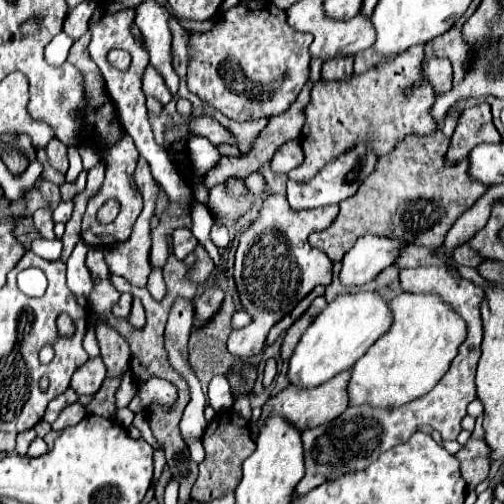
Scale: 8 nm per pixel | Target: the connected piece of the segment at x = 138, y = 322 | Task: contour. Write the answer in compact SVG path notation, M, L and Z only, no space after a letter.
M133 299L133 307L131 307L131 313L129 313L127 321L129 321L135 329L143 329L143 327L145 327L146 314L143 305L141 305L141 299Z

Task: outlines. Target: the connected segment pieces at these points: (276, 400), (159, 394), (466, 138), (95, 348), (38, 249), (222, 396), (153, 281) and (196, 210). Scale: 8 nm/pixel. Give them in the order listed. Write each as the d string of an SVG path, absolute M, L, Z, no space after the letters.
M351 369L337 373L331 381L327 381L325 385L317 385L315 389L307 389L307 387L297 387L297 385L289 385L287 389L283 389L279 395L271 397L265 407L263 407L263 417L267 413L277 413L283 419L287 419L289 423L293 423L299 431L305 431L309 427L317 427L321 423L333 421L337 415L341 415L347 405L349 405L349 397L347 397L347 385L351 379Z
M151 377L151 381L147 385L139 387L139 391L133 397L129 409L133 413L143 413L143 409L151 401L159 401L159 405L171 405L171 401L175 401L175 387L169 381Z
M481 103L469 109L463 109L459 117L459 125L451 137L451 147L447 151L447 159L457 163L465 159L471 149L479 143L499 143L501 135L493 125L489 103Z
M91 327L87 329L87 335L85 335L85 341L83 341L83 347L85 347L85 351L87 351L89 357L97 357L97 355L99 355L99 345L97 345L97 341L95 341L95 331L93 331Z
M35 239L31 249L33 249L33 253L39 255L41 259L57 261L57 259L61 257L61 249L63 249L63 245L61 245L59 239L53 239L53 241L49 241L49 239Z
M215 377L211 381L211 387L209 387L209 405L219 411L219 409L229 409L233 405L233 397L229 393L229 385L227 385L227 379L219 379Z
M155 269L155 271L151 271L151 277L149 277L149 283L147 283L147 289L149 289L149 293L151 293L151 297L155 299L155 301L161 301L165 295L167 295L167 287L165 287L165 281L163 281L163 275L161 275L161 271L159 269Z
M195 203L192 207L191 217L193 221L192 233L199 243L203 245L208 255L212 258L216 268L224 269L227 271L227 266L223 265L217 246L210 238L210 230L214 224L209 210L200 203Z

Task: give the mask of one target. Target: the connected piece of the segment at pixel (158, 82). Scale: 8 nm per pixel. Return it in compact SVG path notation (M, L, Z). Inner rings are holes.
M151 65L145 69L145 75L143 75L143 93L155 97L155 99L161 101L163 105L167 105L167 103L173 99L173 95L169 93L163 77L161 77Z

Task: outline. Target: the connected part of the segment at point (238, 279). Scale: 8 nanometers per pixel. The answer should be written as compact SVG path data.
M269 195L265 197L257 221L241 233L239 247L235 255L235 283L241 297L241 303L249 315L253 315L253 323L243 329L233 329L227 341L227 349L239 357L249 359L261 353L269 329L283 319L299 301L309 295L317 285L329 287L333 279L333 263L331 259L309 245L307 237L315 231L327 229L331 221L337 217L339 207L319 207L309 211L295 211L287 203L285 195Z

